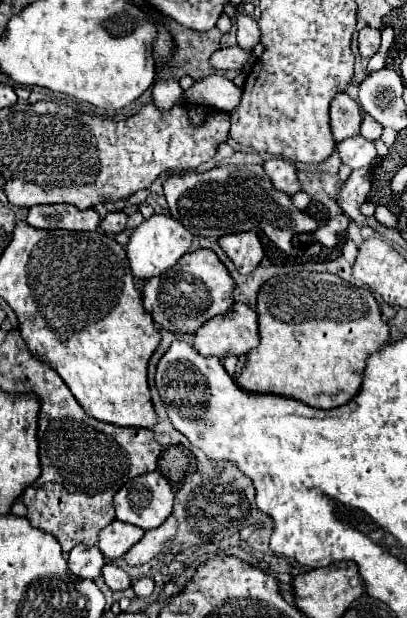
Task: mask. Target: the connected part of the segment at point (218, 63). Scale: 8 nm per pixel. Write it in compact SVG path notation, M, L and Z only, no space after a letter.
M241 46L221 48L211 56L211 66L217 70L241 70L245 64L253 64L257 58L253 50L243 50Z

